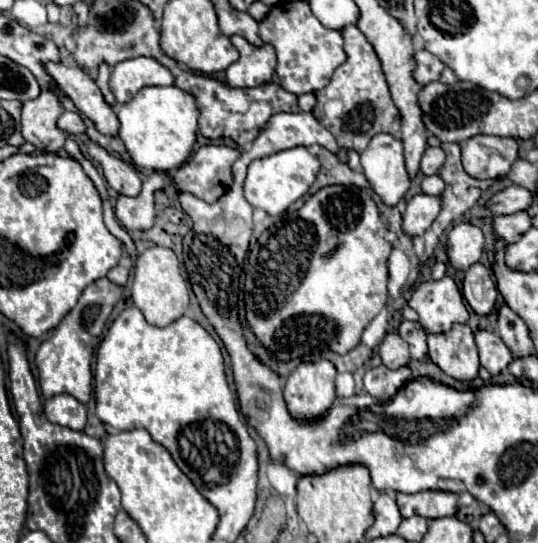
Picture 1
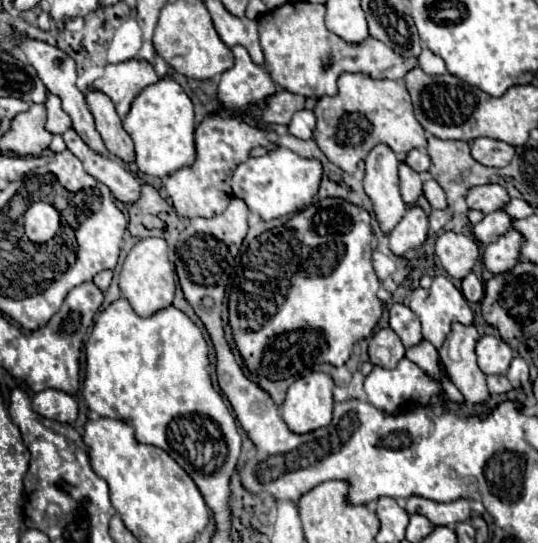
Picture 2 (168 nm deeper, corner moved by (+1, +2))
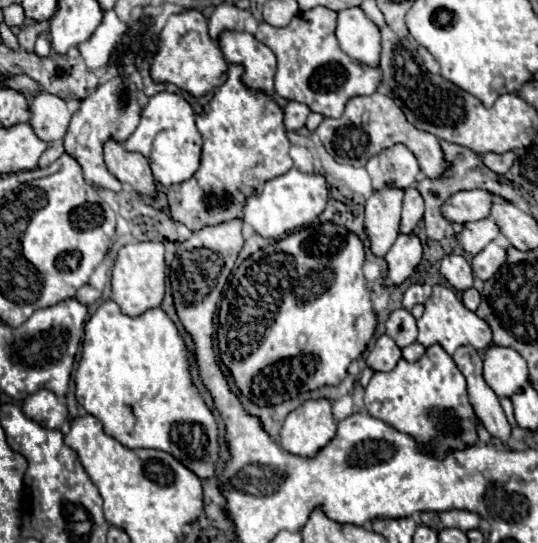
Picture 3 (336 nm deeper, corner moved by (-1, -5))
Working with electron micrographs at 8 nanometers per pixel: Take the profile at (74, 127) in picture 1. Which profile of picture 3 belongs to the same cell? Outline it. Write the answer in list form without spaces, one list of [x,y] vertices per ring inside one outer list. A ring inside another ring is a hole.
[[[38,92],[30,98],[28,110],[30,126],[40,140],[52,142],[64,138],[72,114],[68,112],[68,106],[62,98],[48,92]]]

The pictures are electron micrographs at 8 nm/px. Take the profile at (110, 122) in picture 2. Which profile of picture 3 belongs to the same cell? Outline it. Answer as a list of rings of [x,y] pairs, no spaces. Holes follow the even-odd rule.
[[[110,140],[104,146],[104,160],[106,160],[108,170],[122,184],[132,186],[140,196],[146,196],[146,198],[156,198],[158,196],[150,164],[138,152],[128,152],[120,144]]]

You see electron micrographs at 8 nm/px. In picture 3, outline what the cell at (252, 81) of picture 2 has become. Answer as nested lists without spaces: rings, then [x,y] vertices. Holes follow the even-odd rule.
[[[230,66],[226,82],[216,90],[212,100],[196,116],[196,126],[204,138],[202,160],[198,172],[182,184],[168,188],[170,214],[176,222],[186,224],[190,230],[200,230],[204,226],[216,226],[234,218],[242,218],[242,208],[246,198],[258,192],[268,180],[282,176],[292,168],[292,158],[288,156],[290,140],[282,122],[282,108],[266,94],[254,92],[242,84],[242,66]]]

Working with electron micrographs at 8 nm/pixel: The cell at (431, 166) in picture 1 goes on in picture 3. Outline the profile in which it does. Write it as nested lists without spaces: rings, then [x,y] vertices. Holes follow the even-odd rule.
[[[394,144],[370,158],[366,170],[372,178],[374,190],[382,190],[384,186],[406,190],[416,182],[420,172],[414,154],[404,144]]]

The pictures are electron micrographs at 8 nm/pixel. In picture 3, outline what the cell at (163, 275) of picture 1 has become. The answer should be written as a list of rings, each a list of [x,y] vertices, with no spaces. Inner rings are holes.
[[[136,242],[120,248],[112,270],[112,300],[128,316],[138,316],[148,308],[160,306],[166,288],[164,274],[164,244],[162,242]]]

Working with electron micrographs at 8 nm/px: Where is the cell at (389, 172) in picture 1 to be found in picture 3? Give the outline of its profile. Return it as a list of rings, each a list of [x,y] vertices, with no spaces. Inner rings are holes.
[[[382,188],[366,202],[364,232],[370,240],[370,250],[374,256],[384,256],[400,234],[402,196],[404,192],[398,188]]]

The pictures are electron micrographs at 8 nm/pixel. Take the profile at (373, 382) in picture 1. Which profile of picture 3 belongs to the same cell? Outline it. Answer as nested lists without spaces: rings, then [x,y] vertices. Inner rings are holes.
[[[440,344],[428,346],[416,362],[402,358],[394,370],[374,372],[364,392],[364,404],[374,418],[390,424],[398,432],[410,434],[420,452],[430,446],[434,458],[444,458],[452,450],[464,450],[478,442],[480,420],[468,402],[466,380]]]

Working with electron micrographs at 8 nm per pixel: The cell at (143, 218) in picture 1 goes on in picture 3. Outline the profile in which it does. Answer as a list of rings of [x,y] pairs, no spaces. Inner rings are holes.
[[[116,76],[110,82],[98,86],[88,98],[84,98],[80,108],[72,116],[72,122],[70,122],[68,132],[64,136],[66,154],[76,158],[76,162],[80,164],[80,168],[84,172],[86,182],[94,184],[96,188],[110,188],[114,192],[122,190],[120,180],[116,180],[116,176],[112,176],[104,164],[102,146],[108,140],[122,144],[134,132],[134,128],[140,120],[140,106],[136,104],[136,98],[138,98],[138,88],[126,76]],[[122,92],[126,96],[124,106],[122,106]]]

